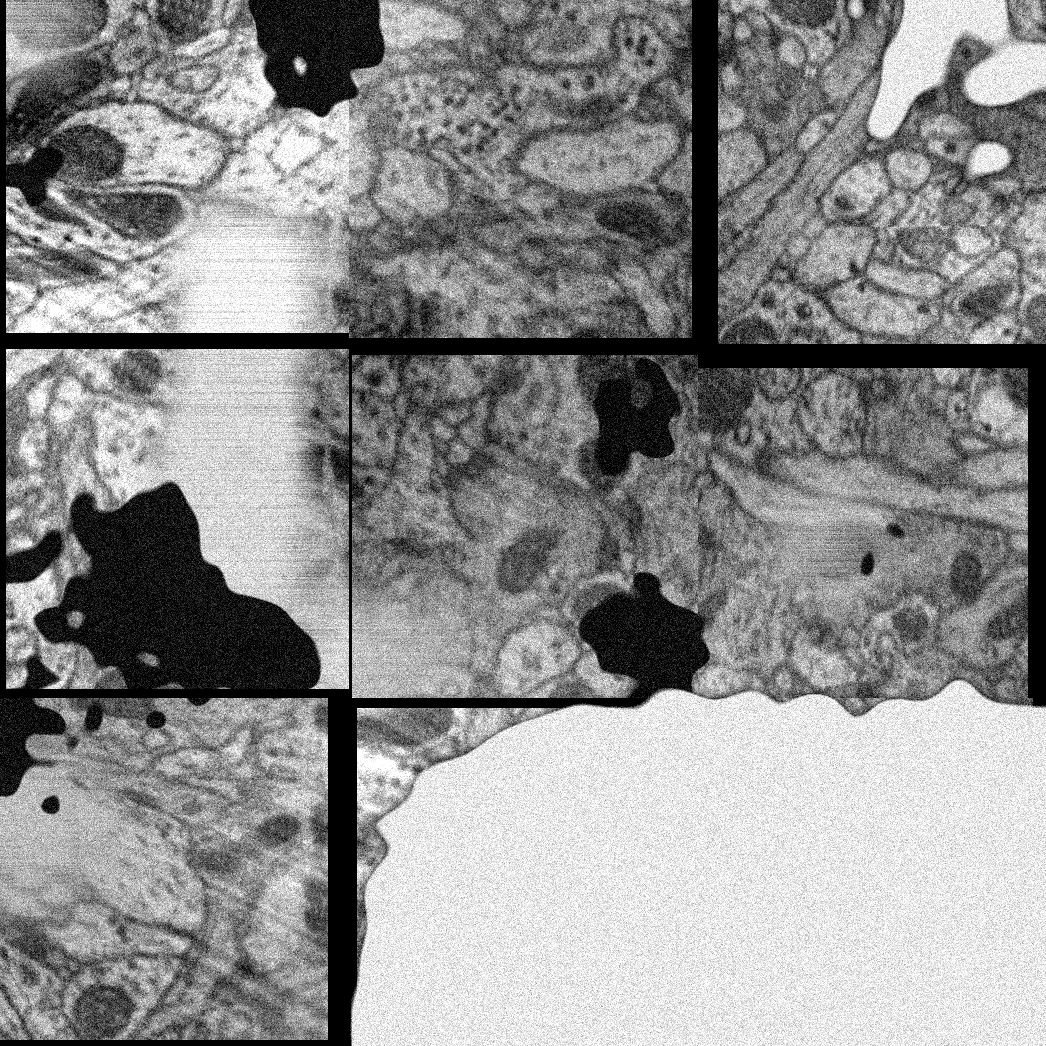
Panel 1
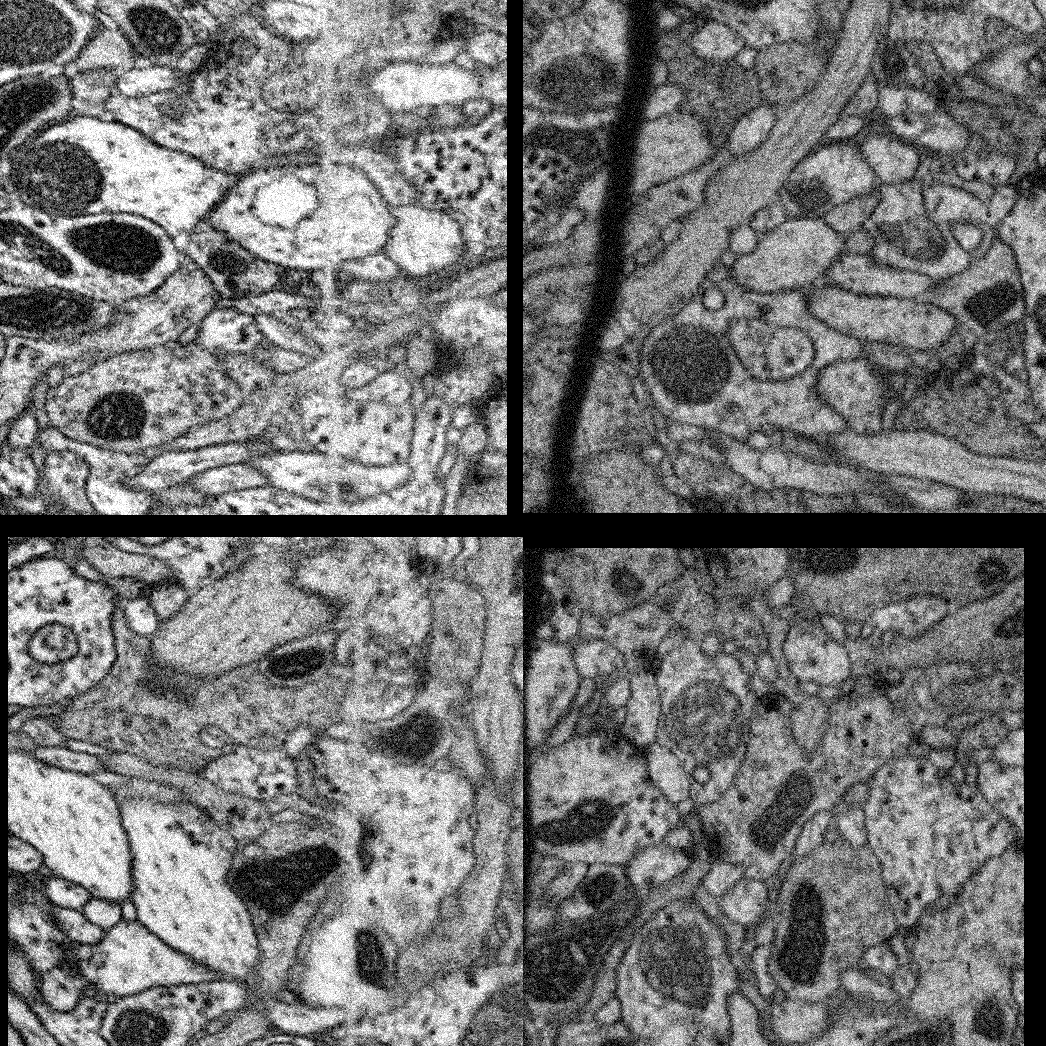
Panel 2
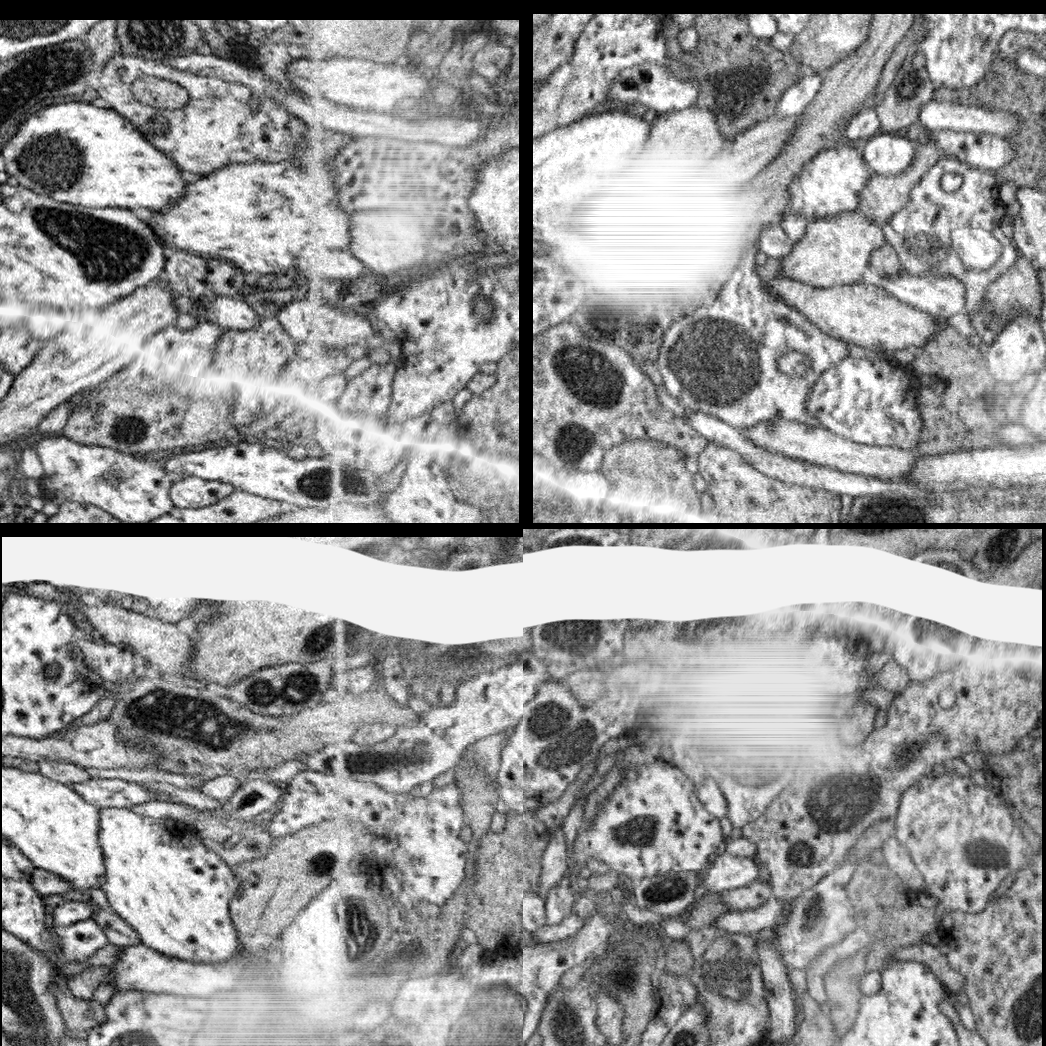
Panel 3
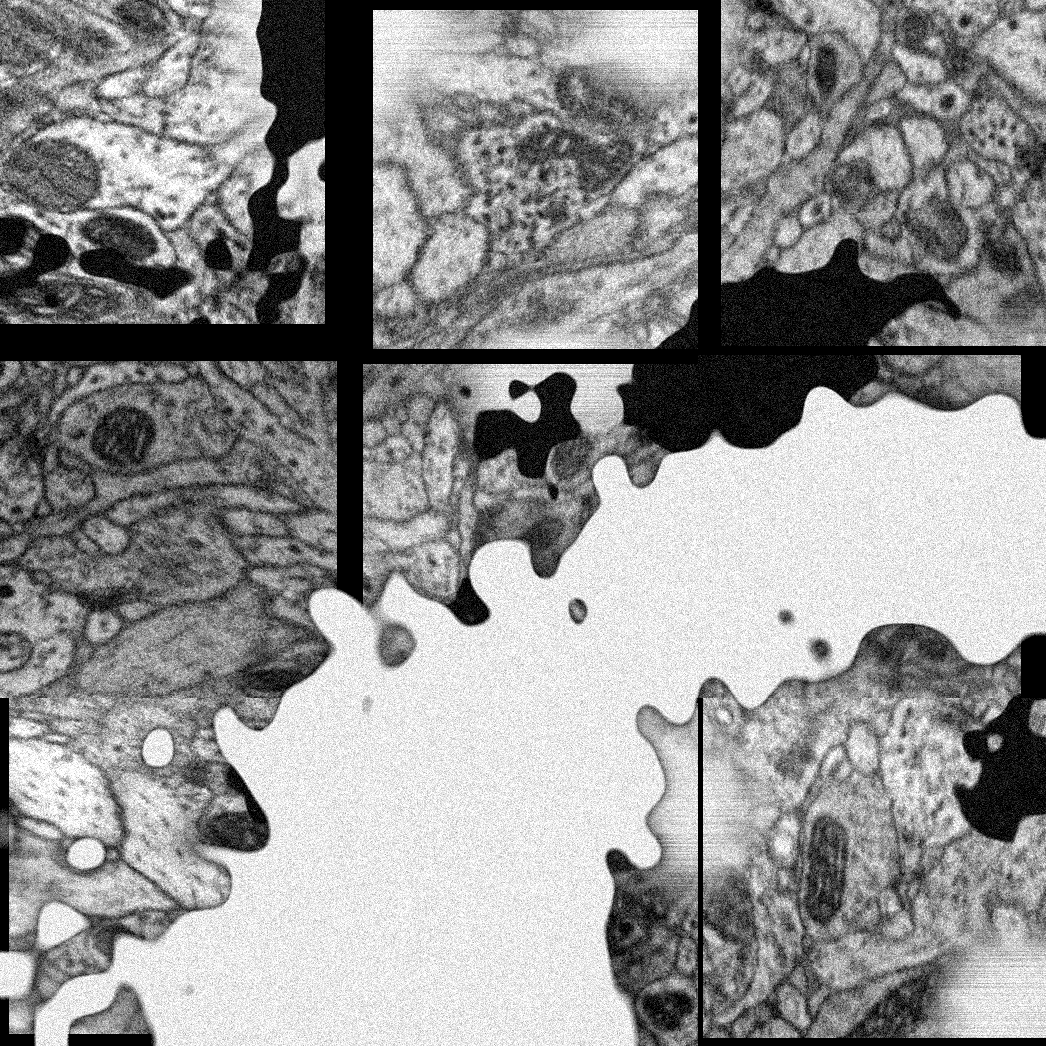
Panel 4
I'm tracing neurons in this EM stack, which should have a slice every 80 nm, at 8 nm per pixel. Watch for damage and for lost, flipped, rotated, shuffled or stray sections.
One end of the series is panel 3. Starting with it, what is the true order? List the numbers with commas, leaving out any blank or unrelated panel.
3, 1, 2, 4

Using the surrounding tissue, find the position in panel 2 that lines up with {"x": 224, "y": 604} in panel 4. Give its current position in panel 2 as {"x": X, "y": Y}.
{"x": 248, "y": 585}

